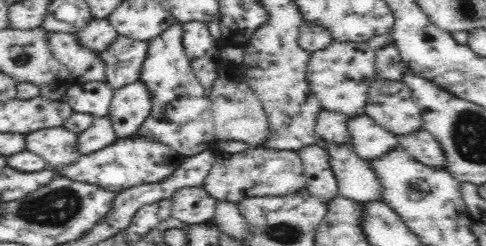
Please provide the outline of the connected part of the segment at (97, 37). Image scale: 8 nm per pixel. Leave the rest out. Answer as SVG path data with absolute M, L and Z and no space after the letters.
M94 18L90 20L85 29L77 31L74 35L79 40L82 48L100 54L106 52L106 49L109 48L119 34L107 18Z

